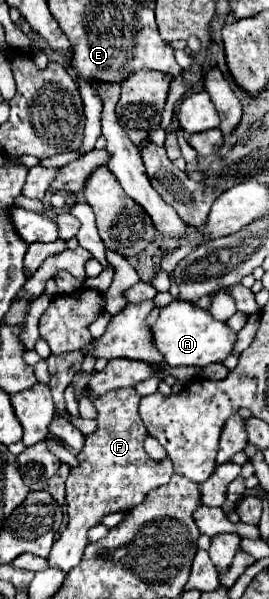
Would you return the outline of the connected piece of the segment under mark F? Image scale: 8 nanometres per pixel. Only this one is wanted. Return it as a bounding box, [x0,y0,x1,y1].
[48,387,172,573]

